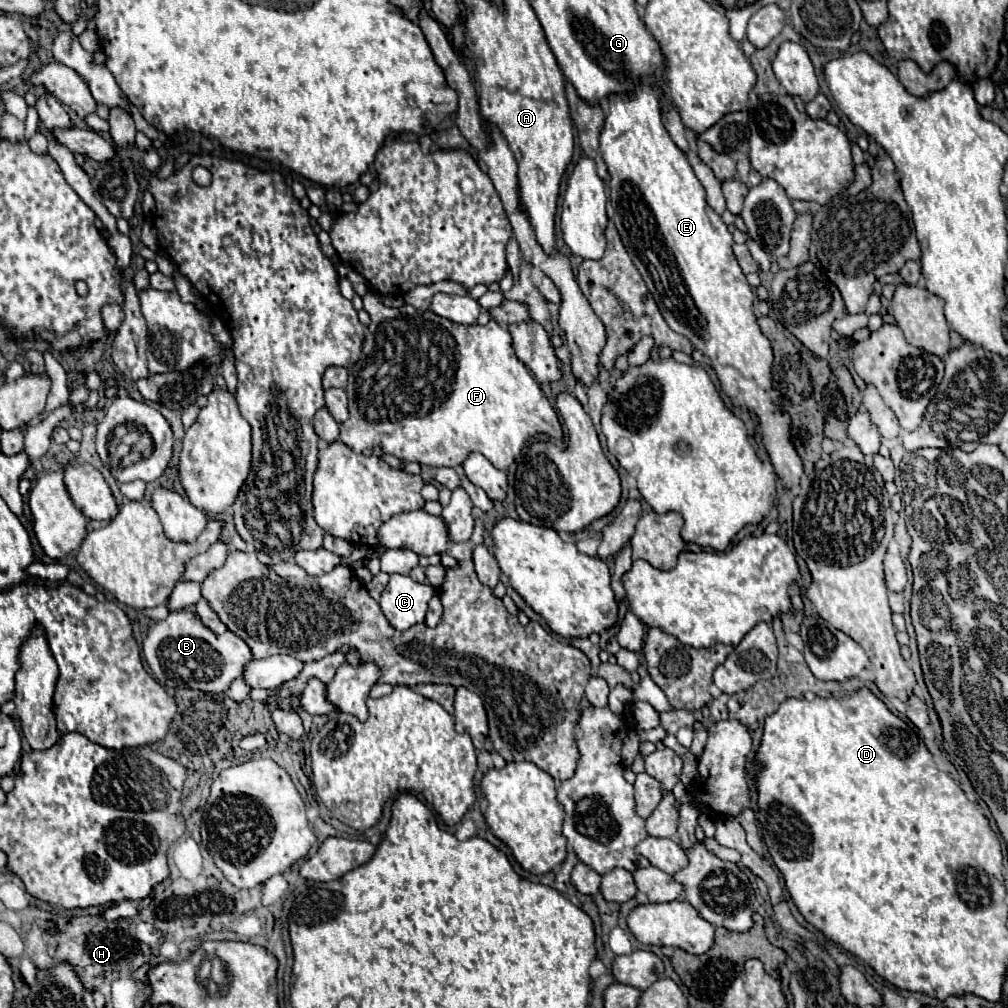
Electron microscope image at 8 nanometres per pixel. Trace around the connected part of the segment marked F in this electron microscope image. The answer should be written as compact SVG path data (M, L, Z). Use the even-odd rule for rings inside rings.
M368 292L362 300L364 300L364 310L370 314L370 324L366 326L366 338L364 338L362 354L360 354L358 362L350 368L350 376L348 376L346 394L348 394L350 418L344 424L340 424L340 440L344 444L348 444L352 450L362 452L366 448L380 446L382 452L394 454L394 456L398 456L400 460L406 460L406 462L418 462L422 466L448 466L448 468L460 466L470 452L480 452L498 470L506 470L514 462L514 458L522 452L524 442L528 438L532 438L534 434L544 434L544 436L556 438L556 440L562 438L562 426L558 422L556 410L552 408L552 404L544 396L540 384L534 380L530 370L516 358L514 348L512 348L512 338L510 338L508 330L504 326L500 326L496 320L490 320L486 326L480 326L480 324L462 326L462 324L450 322L446 318L440 318L432 310L416 310L414 306L408 306L408 304L404 304L400 308L384 306L382 298L376 292Z

